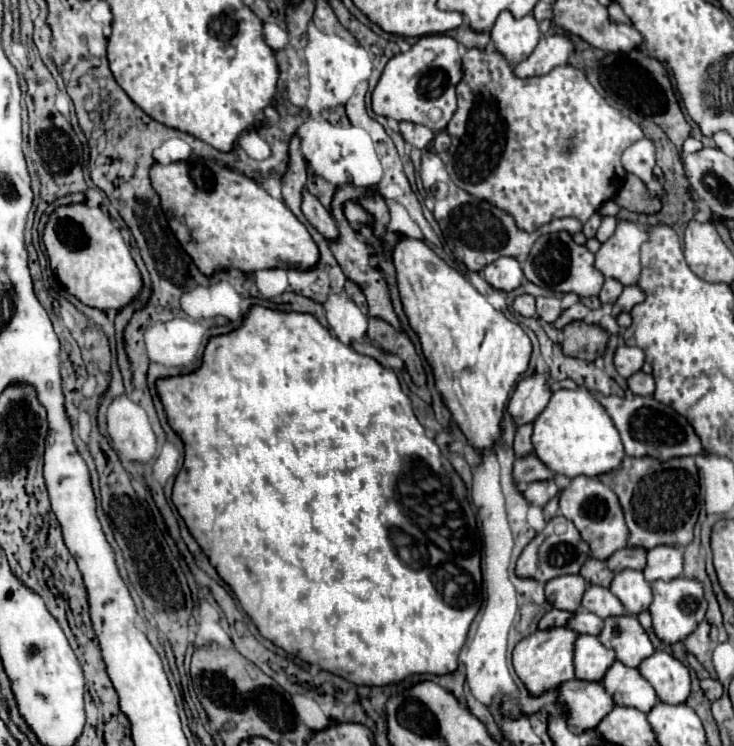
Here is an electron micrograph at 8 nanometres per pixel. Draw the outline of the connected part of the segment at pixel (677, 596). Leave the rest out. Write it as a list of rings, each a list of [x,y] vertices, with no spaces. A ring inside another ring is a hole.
[[[674,578],[670,582],[656,580],[656,582],[652,582],[652,592],[654,592],[654,600],[648,610],[652,616],[654,634],[662,642],[666,642],[666,644],[682,642],[704,620],[706,600],[704,600],[704,592],[702,592],[702,582],[692,580],[692,578]]]

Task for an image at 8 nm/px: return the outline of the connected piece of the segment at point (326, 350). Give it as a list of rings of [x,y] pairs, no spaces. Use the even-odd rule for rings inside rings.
[[[254,304],[236,330],[208,340],[202,364],[194,372],[158,378],[156,390],[168,424],[184,442],[184,464],[172,488],[172,504],[202,552],[208,556],[210,564],[232,588],[240,606],[266,640],[274,642],[284,652],[298,656],[304,662],[318,664],[322,670],[354,684],[384,686],[412,674],[444,674],[456,670],[458,652],[464,646],[478,608],[482,606],[480,538],[476,518],[462,478],[456,474],[448,458],[440,454],[436,442],[426,436],[392,370],[338,342],[338,338],[334,338],[312,314],[272,310]]]

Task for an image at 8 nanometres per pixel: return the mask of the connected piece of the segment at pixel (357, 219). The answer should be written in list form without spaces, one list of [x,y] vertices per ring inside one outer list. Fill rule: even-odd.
[[[352,200],[344,202],[344,216],[346,216],[346,220],[348,220],[352,226],[358,226],[360,222],[372,224],[372,216],[370,216],[364,208],[360,208],[360,204],[356,204],[356,202],[352,202]]]

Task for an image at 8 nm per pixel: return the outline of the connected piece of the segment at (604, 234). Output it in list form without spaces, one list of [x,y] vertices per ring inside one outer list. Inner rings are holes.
[[[606,218],[606,220],[600,224],[596,238],[598,238],[600,242],[606,242],[606,240],[614,234],[614,230],[616,230],[616,220],[614,220],[614,218]]]

